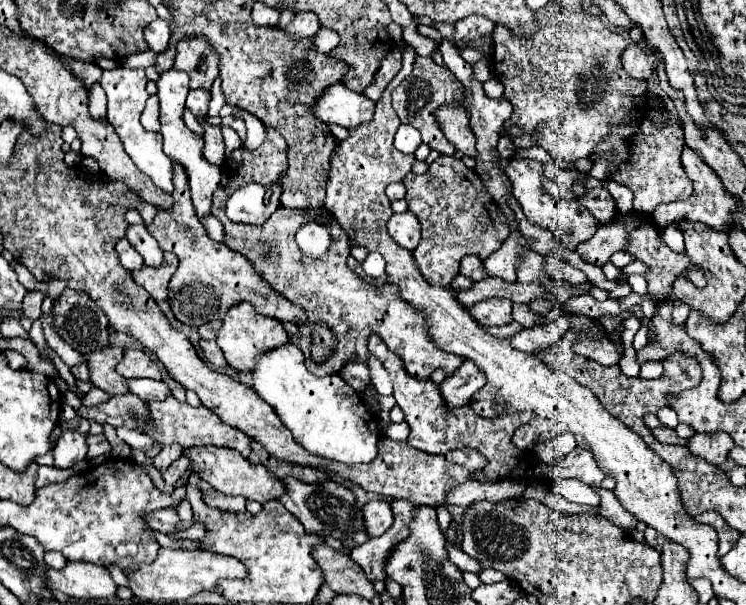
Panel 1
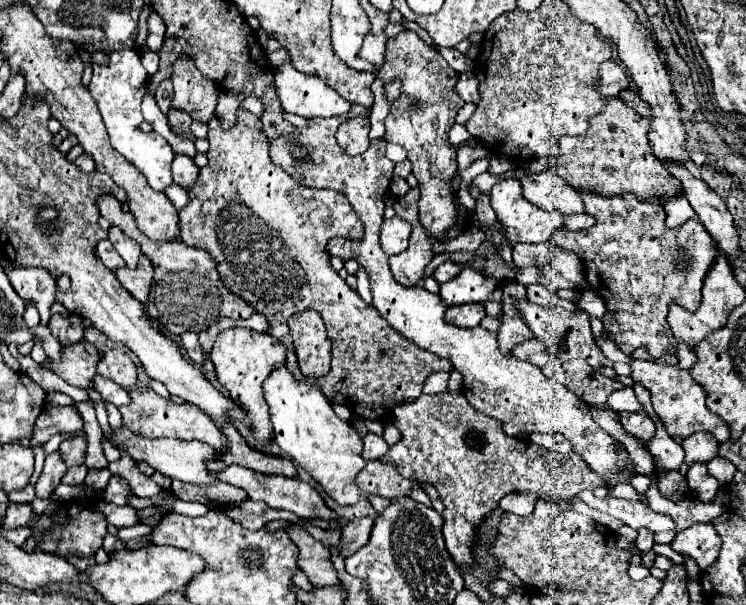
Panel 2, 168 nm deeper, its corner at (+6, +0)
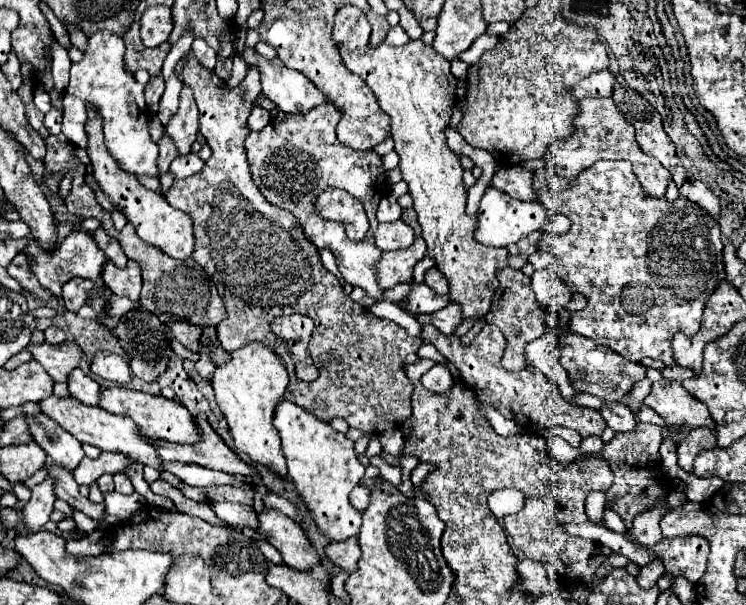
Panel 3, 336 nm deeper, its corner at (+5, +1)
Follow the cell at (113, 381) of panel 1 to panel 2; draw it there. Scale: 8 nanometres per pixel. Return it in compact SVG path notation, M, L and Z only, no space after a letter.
M82 340L78 344L72 344L72 346L64 346L64 360L60 364L54 364L50 360L46 360L50 364L50 370L54 374L58 374L60 378L64 378L68 384L72 386L78 386L78 388L90 388L92 386L92 380L96 376L96 364L100 362L100 352L96 350L96 346L92 346L90 342Z

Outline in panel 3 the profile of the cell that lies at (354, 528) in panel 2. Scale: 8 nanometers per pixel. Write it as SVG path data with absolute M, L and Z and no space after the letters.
M357 539L353 541L343 541L341 545L327 545L325 553L329 561L337 567L341 567L345 573L355 573L357 571L357 561L361 557L361 549L357 545Z

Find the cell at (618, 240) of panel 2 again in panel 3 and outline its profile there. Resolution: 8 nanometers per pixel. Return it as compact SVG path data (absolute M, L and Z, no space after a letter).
M597 161L579 173L571 189L561 193L549 191L543 169L537 169L533 173L533 191L547 213L563 213L571 219L571 229L567 233L543 233L539 241L539 247L553 255L555 261L551 267L559 273L569 291L587 297L587 307L573 313L569 319L571 333L607 345L633 363L639 363L643 357L653 357L665 365L673 365L673 335L681 331L687 337L693 337L699 331L703 307L725 277L721 257L723 243L717 219L683 195L673 203L665 197L645 195L641 183L631 173L629 161Z

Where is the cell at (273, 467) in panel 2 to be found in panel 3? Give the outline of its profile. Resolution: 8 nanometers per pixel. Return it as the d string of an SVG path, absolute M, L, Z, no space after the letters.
M205 413L195 415L195 421L201 429L201 441L193 445L179 445L169 441L153 441L157 447L157 455L163 461L181 461L191 465L201 465L215 471L225 471L233 475L255 475L255 471L235 457L235 453L221 441L221 437L213 431Z

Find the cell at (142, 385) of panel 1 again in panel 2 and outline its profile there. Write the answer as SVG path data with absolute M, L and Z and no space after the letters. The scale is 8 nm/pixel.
M96 376L96 382L94 382L94 388L104 396L104 400L116 404L116 406L122 406L122 404L128 404L130 400L130 390L128 388L122 388L118 386L116 382L112 380L106 380L102 376Z

